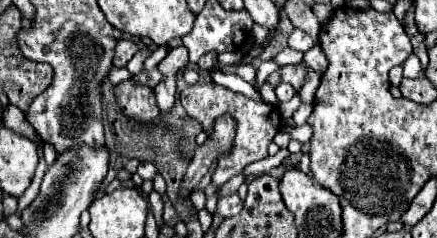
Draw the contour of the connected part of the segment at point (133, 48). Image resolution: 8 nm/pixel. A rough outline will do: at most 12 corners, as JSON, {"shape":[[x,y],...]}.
{"shape":[[120,39],[115,47],[115,67],[125,67],[129,59],[148,46],[142,41]]}

